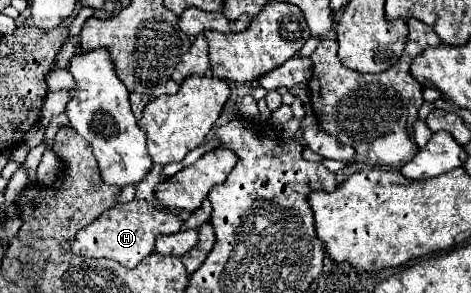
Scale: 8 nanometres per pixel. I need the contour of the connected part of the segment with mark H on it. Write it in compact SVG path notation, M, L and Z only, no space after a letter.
M134 199L126 205L116 205L104 211L86 229L80 229L72 243L72 251L82 257L104 257L118 261L124 267L136 267L144 257L148 257L154 251L154 241L158 235L178 233L180 227L182 227L182 219L178 215L166 209L158 209L150 201Z

